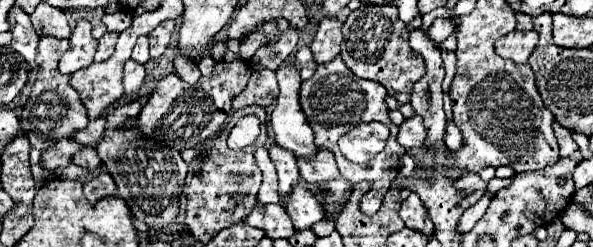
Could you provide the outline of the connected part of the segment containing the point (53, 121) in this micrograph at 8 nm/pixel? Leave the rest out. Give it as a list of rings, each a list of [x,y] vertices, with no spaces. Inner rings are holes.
[[[43,36],[39,40],[37,64],[41,70],[39,70],[39,78],[33,86],[33,92],[21,112],[21,132],[31,142],[31,172],[33,172],[37,188],[45,188],[49,182],[57,180],[55,172],[49,172],[41,166],[41,154],[47,152],[47,148],[51,144],[55,144],[55,140],[73,136],[75,132],[83,130],[89,122],[79,94],[75,92],[75,88],[71,88],[71,74],[61,74],[57,68],[57,62],[65,50],[67,50],[67,40],[55,40],[55,36]],[[67,108],[71,108],[71,110],[67,110]],[[63,116],[65,116],[65,120],[63,120]],[[67,118],[71,118],[71,120],[67,120]]]

